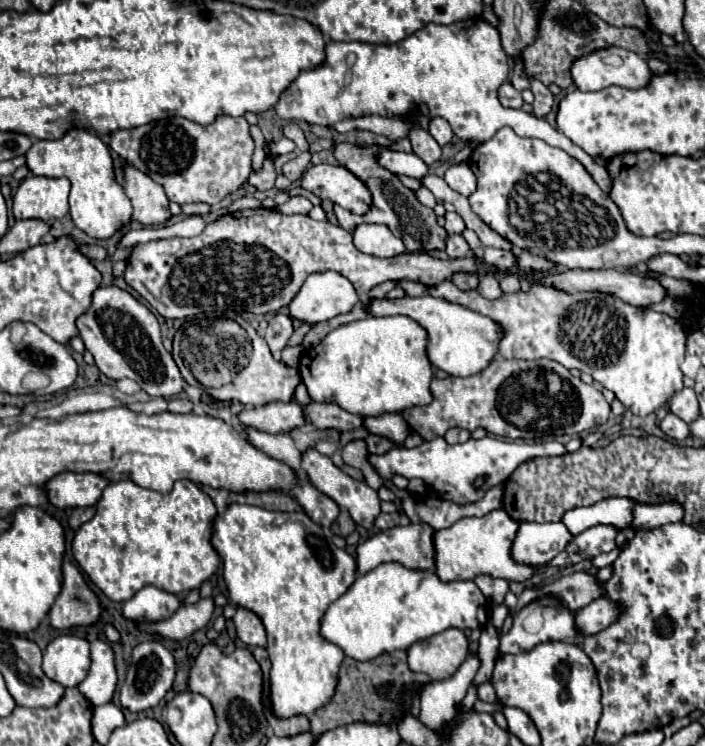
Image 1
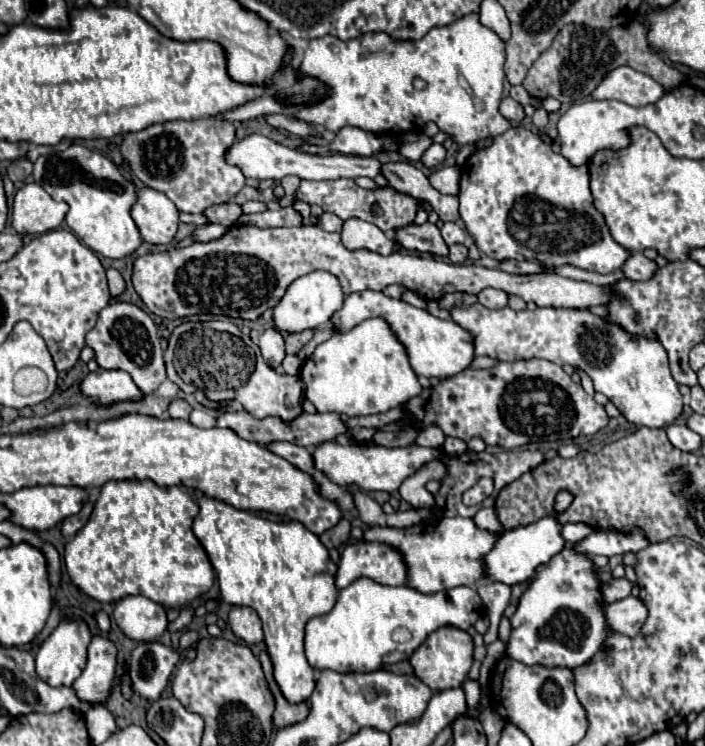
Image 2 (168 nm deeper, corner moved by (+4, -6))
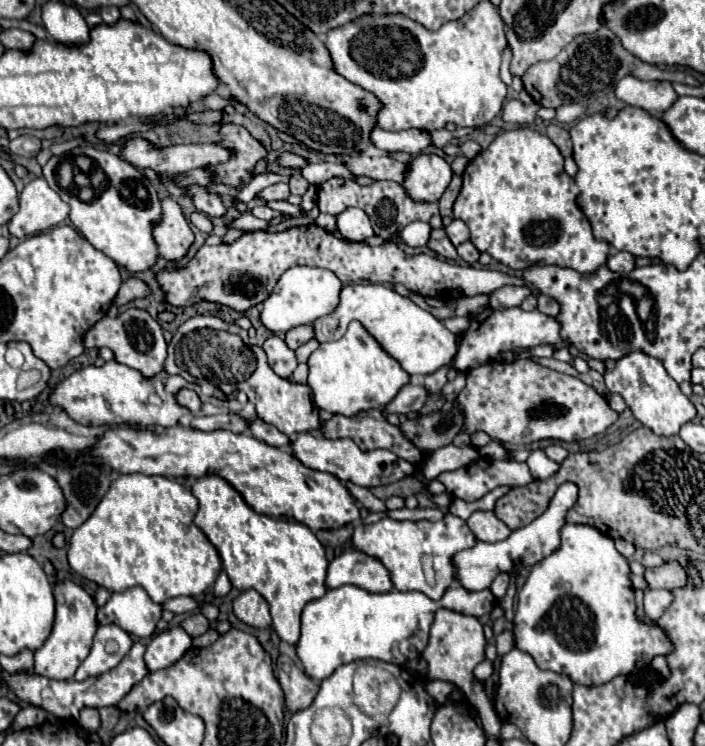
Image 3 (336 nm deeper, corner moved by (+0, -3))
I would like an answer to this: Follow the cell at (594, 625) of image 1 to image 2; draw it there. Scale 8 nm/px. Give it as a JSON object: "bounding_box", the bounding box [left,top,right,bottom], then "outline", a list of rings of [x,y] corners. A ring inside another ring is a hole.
{"bounding_box":[606,595,648,637],"outline":[[[628,595],[628,599],[620,599],[606,607],[608,625],[616,633],[624,633],[628,637],[638,635],[646,617],[648,617],[648,609],[646,609],[644,601],[636,595]]]}

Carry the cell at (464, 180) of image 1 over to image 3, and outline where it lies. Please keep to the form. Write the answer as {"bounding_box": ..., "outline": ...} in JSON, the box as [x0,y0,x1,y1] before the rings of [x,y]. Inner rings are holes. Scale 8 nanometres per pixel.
{"bounding_box":[404,154,452,202],"outline":[[[422,154],[410,162],[404,188],[414,200],[436,202],[452,180],[450,164],[440,156]]]}

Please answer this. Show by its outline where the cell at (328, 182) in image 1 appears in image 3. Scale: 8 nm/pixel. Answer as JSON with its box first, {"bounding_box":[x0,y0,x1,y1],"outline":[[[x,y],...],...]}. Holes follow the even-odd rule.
{"bounding_box":[318,178,438,238],"outline":[[[330,178],[330,180],[326,180],[318,186],[318,208],[320,208],[320,212],[328,212],[328,214],[336,216],[350,206],[364,210],[368,214],[372,226],[376,228],[376,236],[382,236],[382,238],[392,238],[406,224],[410,224],[414,220],[428,222],[430,216],[438,214],[438,202],[412,200],[408,196],[408,192],[404,192],[404,186],[396,184],[396,182],[374,182],[372,186],[360,186],[354,180]]]}

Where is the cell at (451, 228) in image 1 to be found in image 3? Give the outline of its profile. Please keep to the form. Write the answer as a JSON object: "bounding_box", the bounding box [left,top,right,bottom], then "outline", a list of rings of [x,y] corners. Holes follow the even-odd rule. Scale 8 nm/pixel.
{"bounding_box":[446,220,470,246],"outline":[[[452,220],[446,226],[446,232],[448,232],[448,236],[450,236],[454,246],[458,246],[458,244],[462,244],[462,242],[466,242],[470,238],[470,230],[468,230],[468,226],[462,220]]]}

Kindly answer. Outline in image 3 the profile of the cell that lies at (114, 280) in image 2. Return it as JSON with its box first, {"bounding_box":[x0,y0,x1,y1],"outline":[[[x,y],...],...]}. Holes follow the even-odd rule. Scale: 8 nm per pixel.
{"bounding_box":[114,276,148,306],"outline":[[[130,276],[128,280],[122,282],[122,286],[120,286],[120,290],[118,290],[116,298],[114,298],[114,304],[116,306],[124,306],[134,298],[144,298],[146,294],[148,294],[148,286],[140,278]]]}

